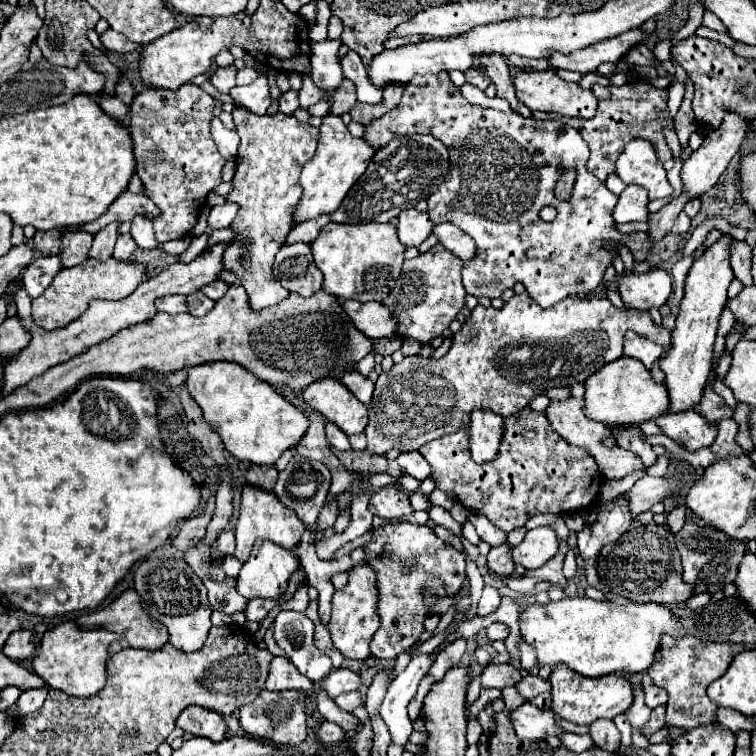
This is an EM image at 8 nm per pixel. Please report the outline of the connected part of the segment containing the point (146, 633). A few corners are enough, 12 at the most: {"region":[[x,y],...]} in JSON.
{"region":[[137,591],[77,617],[82,630],[123,633],[109,655],[125,647],[161,649],[169,641]]}

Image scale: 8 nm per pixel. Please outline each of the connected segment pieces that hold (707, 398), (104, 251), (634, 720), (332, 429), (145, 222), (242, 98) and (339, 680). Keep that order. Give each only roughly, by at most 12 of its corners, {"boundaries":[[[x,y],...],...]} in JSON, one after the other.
{"boundaries":[[[715,369],[709,375],[701,403],[695,411],[709,421],[731,417],[733,411],[711,389]],[[119,223],[95,235],[89,257],[105,261],[113,255]],[[633,689],[635,701],[625,715],[633,729],[643,733],[651,709],[643,703],[643,691]],[[327,423],[327,441],[337,451],[349,451],[347,435],[335,425]],[[133,217],[131,237],[141,249],[157,247],[153,221]],[[267,78],[233,87],[229,93],[255,115],[273,103]],[[349,667],[323,679],[329,697],[361,689],[361,675]]]}

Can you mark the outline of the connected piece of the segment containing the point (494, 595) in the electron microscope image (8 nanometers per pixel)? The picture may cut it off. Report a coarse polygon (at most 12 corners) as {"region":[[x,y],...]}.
{"region":[[485,587],[477,615],[493,613],[501,601],[495,587]]}

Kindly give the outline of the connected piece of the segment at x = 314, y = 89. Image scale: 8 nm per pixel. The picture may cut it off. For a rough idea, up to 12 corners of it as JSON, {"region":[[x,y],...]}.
{"region":[[303,75],[299,91],[301,107],[307,109],[323,99],[325,93]]}

